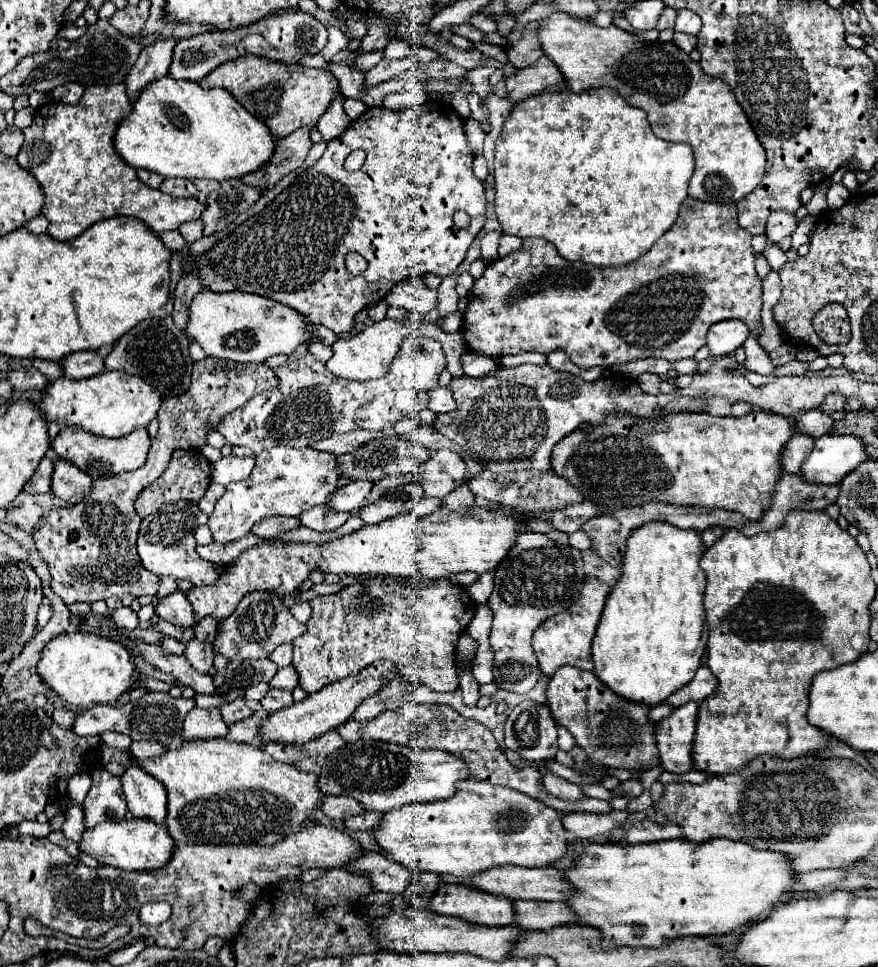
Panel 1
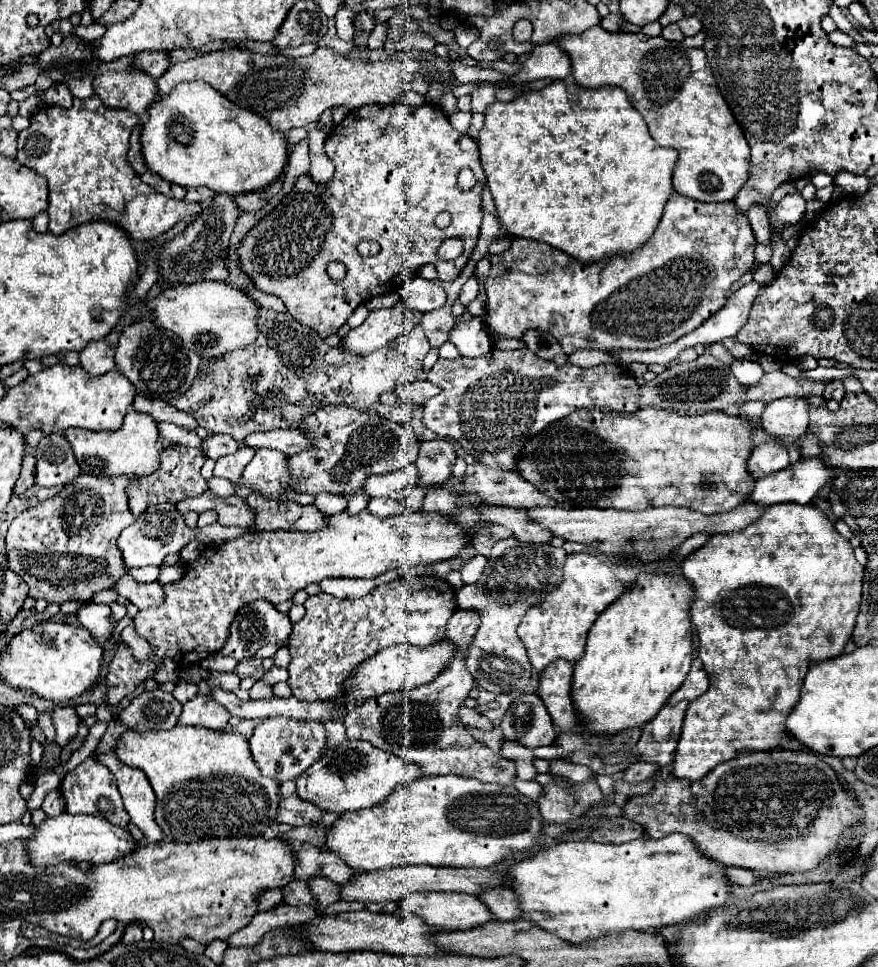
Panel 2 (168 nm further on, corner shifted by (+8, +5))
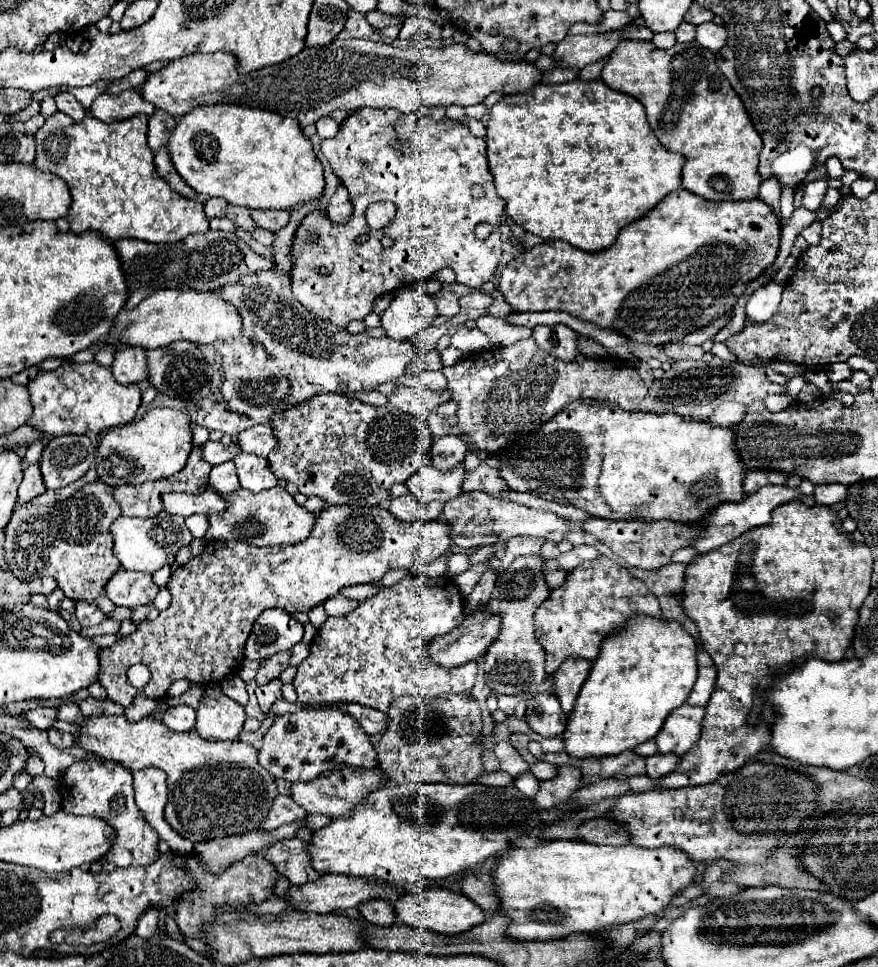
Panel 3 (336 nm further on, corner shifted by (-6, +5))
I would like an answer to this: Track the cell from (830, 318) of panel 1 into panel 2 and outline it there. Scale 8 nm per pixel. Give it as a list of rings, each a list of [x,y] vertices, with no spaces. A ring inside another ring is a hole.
[[[824,306],[824,308],[816,308],[812,322],[814,322],[816,328],[822,328],[822,330],[824,330],[824,328],[830,328],[832,322],[834,322],[832,308],[828,308],[828,306]]]

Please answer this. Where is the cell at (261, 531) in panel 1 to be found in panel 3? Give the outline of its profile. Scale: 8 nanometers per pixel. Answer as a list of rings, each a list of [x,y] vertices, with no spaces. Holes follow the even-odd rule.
[[[170,492],[162,496],[162,506],[166,512],[188,518],[192,514],[214,514],[224,510],[224,498],[216,492],[200,492],[200,494],[178,494]]]

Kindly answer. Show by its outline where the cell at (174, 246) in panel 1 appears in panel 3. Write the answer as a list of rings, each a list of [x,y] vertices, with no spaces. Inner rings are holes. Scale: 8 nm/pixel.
[[[172,342],[166,348],[156,348],[146,352],[148,368],[150,368],[150,384],[158,388],[160,394],[180,400],[200,400],[210,392],[210,378],[212,370],[208,368],[202,352],[192,342]],[[200,392],[200,398],[198,398]]]

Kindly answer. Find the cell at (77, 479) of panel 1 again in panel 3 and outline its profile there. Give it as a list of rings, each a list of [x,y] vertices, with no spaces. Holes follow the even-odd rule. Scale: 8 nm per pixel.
[[[56,436],[40,458],[40,472],[48,490],[58,490],[82,478],[94,460],[94,444],[88,436]]]

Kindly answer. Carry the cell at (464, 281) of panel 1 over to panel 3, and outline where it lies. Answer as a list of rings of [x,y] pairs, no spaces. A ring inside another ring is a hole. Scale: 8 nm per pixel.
[[[472,292],[472,294],[466,294],[460,298],[460,306],[464,308],[478,308],[478,310],[486,310],[488,306],[492,306],[492,296],[490,294],[484,294],[484,292]]]

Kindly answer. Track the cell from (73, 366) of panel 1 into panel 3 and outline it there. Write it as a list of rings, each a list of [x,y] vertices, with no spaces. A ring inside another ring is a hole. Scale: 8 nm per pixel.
[[[122,348],[116,352],[112,372],[120,384],[142,384],[148,380],[148,362],[142,348]]]

